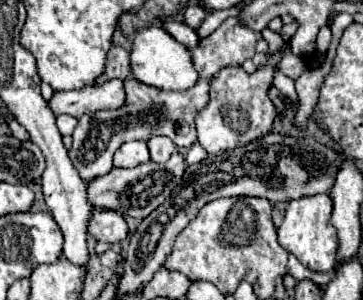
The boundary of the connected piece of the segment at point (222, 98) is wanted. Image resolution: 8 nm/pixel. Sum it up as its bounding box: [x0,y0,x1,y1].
[196,28,306,154]

